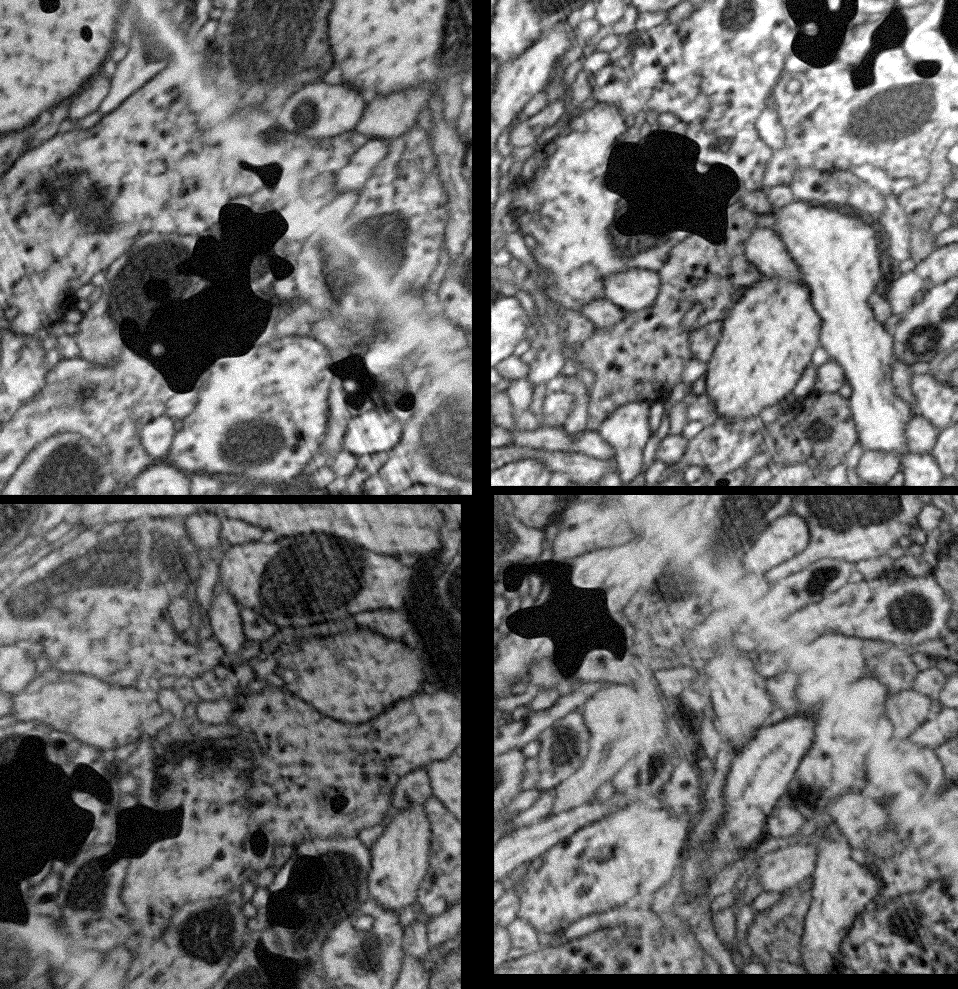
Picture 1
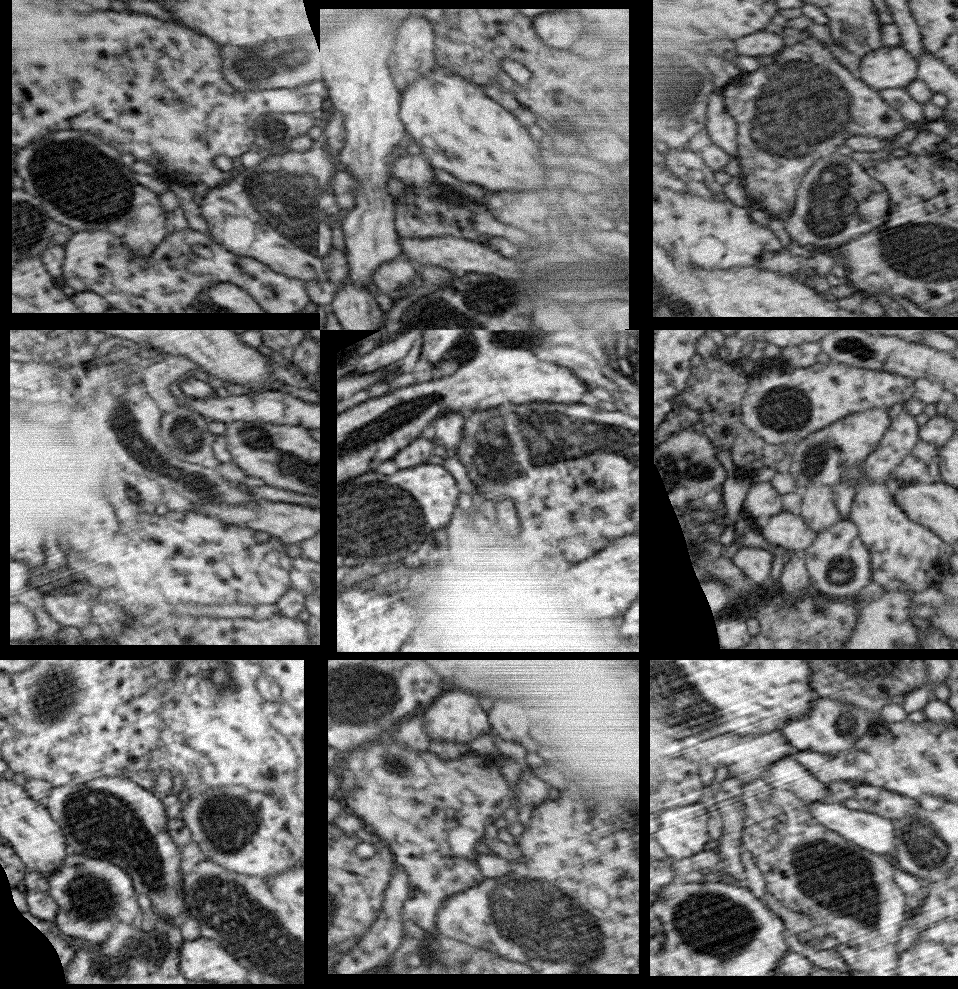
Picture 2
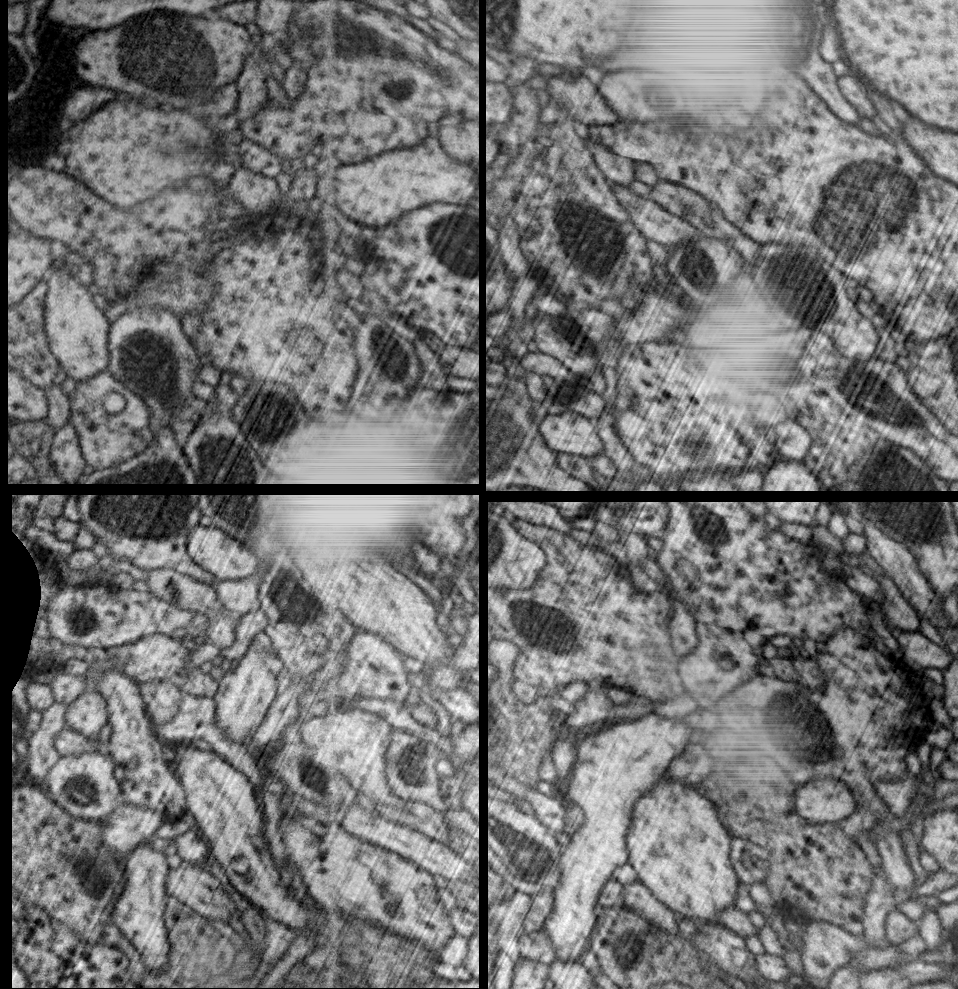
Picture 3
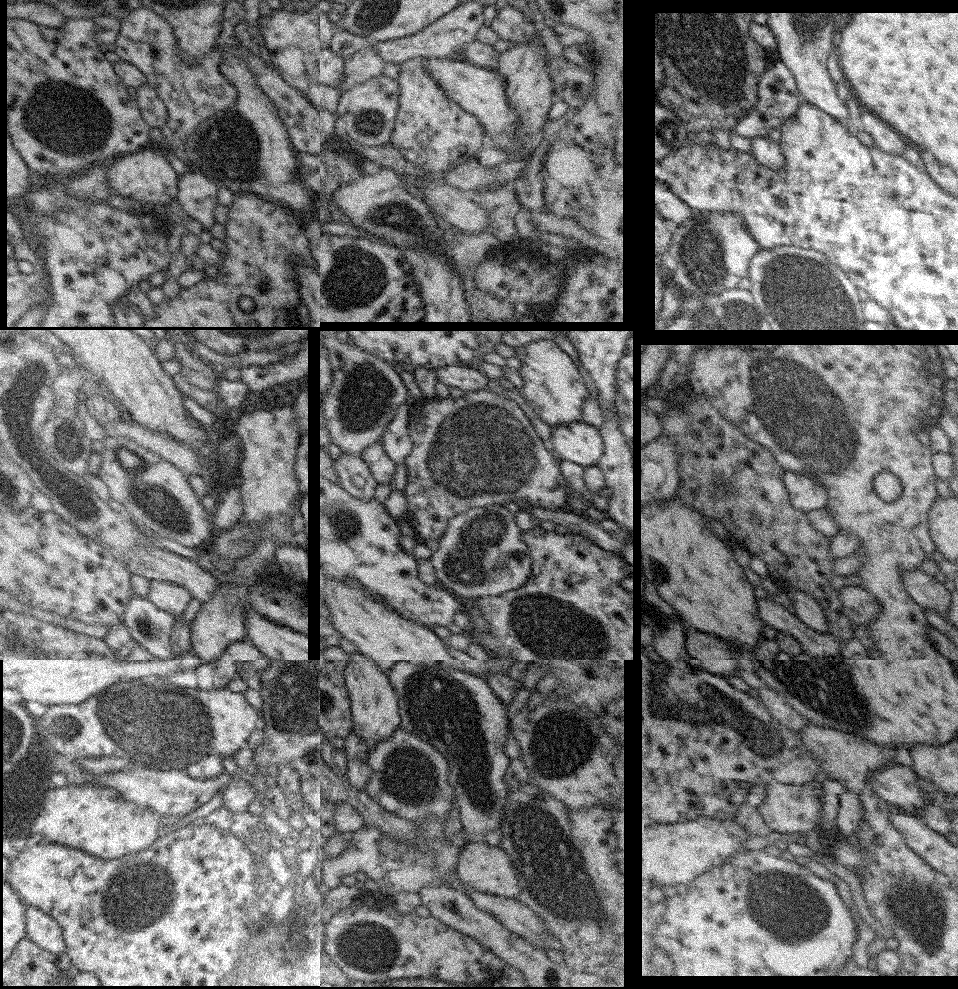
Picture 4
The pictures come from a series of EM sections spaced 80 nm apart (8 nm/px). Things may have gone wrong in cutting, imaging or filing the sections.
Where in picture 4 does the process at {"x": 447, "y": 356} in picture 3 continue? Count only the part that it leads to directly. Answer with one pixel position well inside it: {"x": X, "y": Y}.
{"x": 463, "y": 378}

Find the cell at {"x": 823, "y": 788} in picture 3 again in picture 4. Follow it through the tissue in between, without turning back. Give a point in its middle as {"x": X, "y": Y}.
{"x": 807, "y": 493}

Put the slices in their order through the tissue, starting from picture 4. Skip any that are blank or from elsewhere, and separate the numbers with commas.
4, 2, 1, 3

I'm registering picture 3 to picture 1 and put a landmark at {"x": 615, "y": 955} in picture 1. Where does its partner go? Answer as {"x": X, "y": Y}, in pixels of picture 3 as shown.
{"x": 361, "y": 977}

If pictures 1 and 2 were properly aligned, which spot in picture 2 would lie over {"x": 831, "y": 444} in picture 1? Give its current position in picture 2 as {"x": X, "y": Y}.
{"x": 425, "y": 235}

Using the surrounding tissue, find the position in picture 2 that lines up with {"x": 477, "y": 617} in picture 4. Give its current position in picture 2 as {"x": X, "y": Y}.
{"x": 857, "y": 264}

